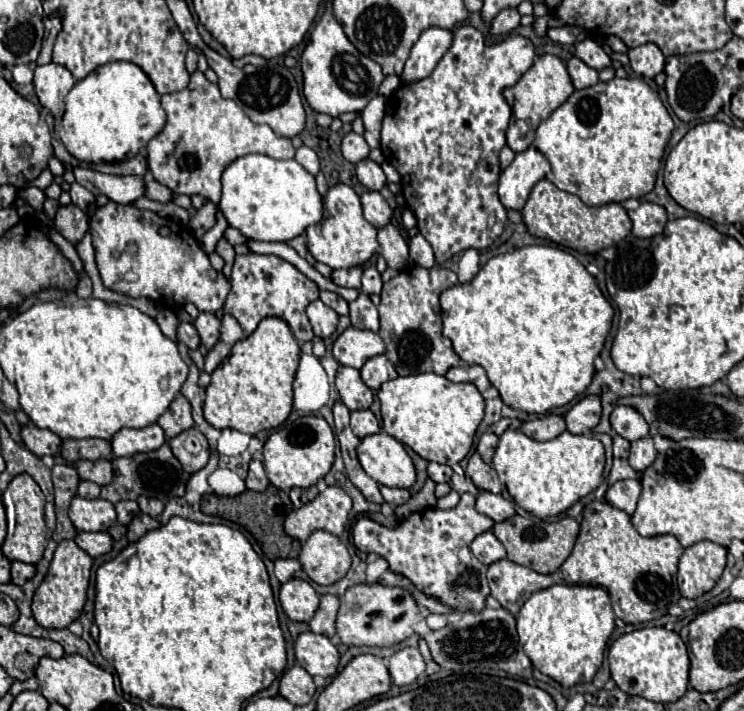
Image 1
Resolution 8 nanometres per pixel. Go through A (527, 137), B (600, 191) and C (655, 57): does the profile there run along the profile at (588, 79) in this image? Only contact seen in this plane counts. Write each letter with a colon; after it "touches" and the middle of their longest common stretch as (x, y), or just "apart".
A: touches (570, 77)
B: touches (586, 87)
C: apart

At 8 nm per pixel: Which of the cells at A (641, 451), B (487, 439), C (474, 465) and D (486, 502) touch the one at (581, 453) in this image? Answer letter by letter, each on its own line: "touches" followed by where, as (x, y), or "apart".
A: apart
B: touches (495, 450)
C: touches (498, 475)
D: touches (512, 499)

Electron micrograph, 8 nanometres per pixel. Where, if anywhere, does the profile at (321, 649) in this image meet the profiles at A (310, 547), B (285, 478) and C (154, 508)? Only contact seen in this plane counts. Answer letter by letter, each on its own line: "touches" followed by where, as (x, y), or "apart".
A: apart
B: apart
C: apart

